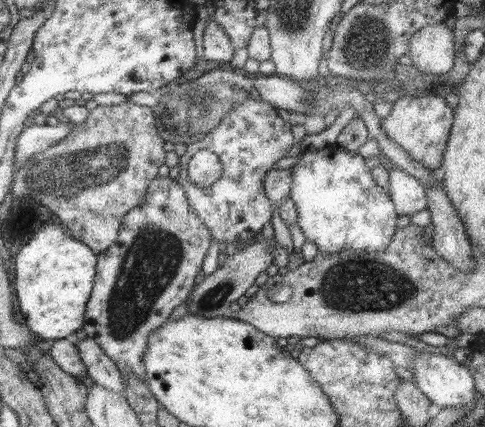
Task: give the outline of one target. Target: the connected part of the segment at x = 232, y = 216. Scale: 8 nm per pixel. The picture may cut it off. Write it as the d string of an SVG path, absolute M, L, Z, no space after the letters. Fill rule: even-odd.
M250 97L247 100L233 104L232 110L223 117L222 123L211 132L208 132L205 138L188 145L185 154L180 156L178 166L181 168L181 172L177 182L186 190L195 214L198 214L199 220L207 225L207 229L211 230L211 236L215 237L217 243L227 243L227 245L249 244L249 238L257 238L257 232L271 220L271 202L270 198L267 197L266 189L263 189L263 176L273 170L273 166L279 159L287 156L293 144L296 143L293 134L291 134L291 125L289 122L283 122L277 116L273 104ZM199 150L214 152L222 162L222 178L208 188L196 186L188 178L187 164Z

